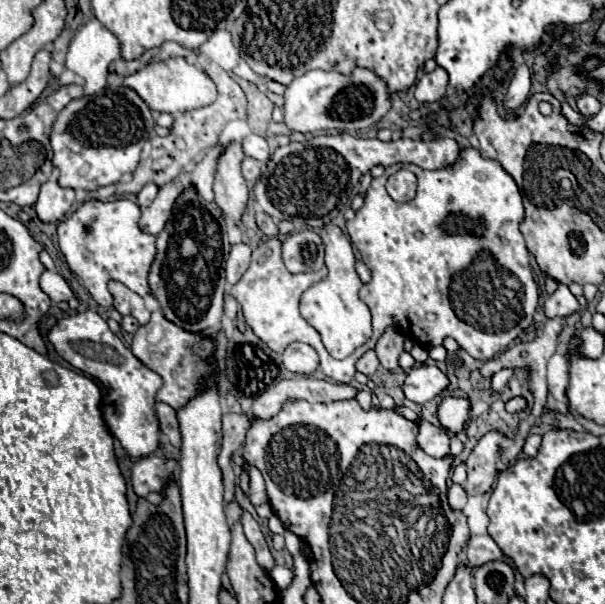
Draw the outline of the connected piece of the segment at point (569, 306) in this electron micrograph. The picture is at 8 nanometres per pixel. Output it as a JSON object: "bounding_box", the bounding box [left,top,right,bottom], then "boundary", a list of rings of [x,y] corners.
{"bounding_box":[545,284,581,318],"boundary":[[[559,284],[557,292],[551,294],[545,300],[545,316],[547,318],[557,318],[557,316],[571,316],[575,312],[579,312],[581,306],[577,302],[577,298],[569,292],[567,286]]]}

